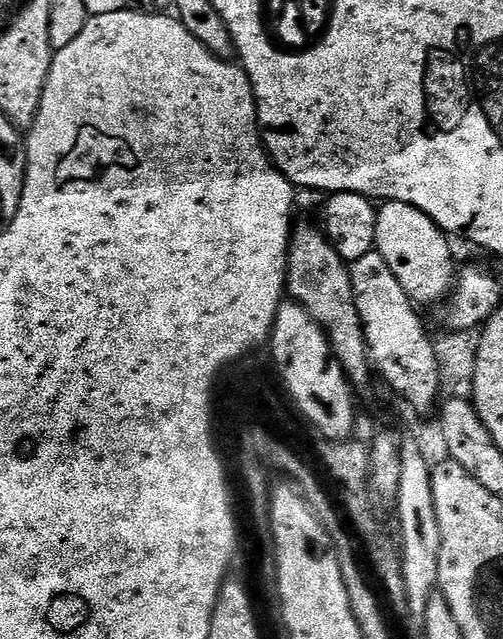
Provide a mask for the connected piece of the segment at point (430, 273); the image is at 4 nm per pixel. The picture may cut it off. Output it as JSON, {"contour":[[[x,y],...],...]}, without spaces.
{"contour":[[[385,202],[377,211],[377,254],[383,256],[383,260],[387,260],[387,268],[395,272],[395,280],[403,284],[403,292],[407,292],[409,301],[418,307],[429,306],[441,297],[444,299],[455,285],[453,250],[448,241],[450,242],[450,239],[445,231],[440,230],[428,216],[411,204]]]}

